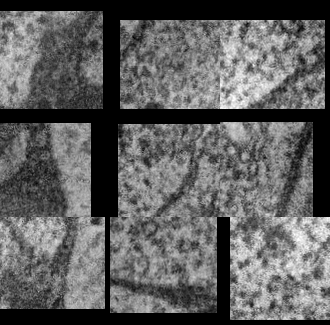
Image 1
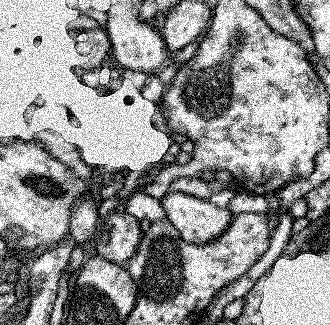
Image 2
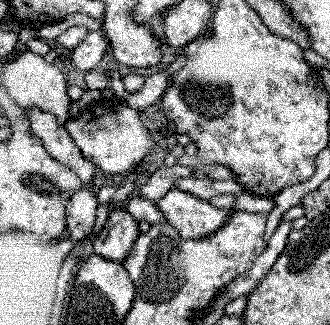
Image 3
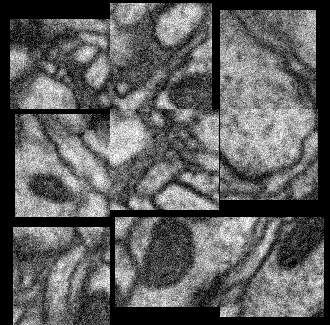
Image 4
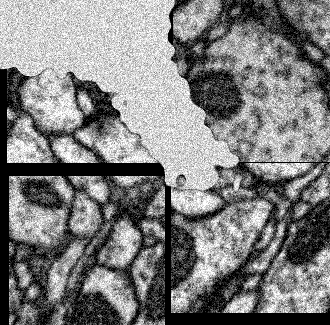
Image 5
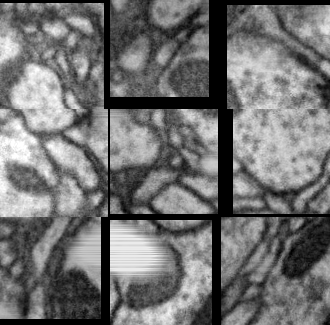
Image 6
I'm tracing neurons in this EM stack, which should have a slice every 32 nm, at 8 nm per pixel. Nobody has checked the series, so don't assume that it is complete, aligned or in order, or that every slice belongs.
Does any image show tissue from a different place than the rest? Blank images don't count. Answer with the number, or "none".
1

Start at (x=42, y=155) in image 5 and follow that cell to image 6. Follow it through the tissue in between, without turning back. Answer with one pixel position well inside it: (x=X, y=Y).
(x=7, y=179)

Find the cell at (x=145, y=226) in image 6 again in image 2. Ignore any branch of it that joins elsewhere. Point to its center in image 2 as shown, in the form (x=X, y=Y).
(x=147, y=209)

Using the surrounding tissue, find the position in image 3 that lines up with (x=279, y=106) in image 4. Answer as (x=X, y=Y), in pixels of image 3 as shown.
(x=293, y=96)

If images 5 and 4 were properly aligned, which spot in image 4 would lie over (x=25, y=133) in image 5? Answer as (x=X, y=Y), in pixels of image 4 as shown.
(x=32, y=137)

